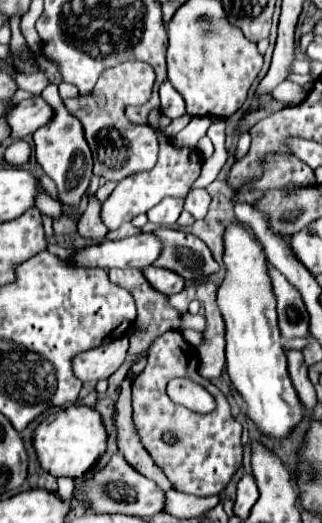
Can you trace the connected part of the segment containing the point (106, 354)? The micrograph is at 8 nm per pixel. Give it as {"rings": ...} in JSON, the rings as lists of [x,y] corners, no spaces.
{"rings":[[[118,337],[100,349],[88,349],[72,359],[72,371],[80,381],[100,381],[108,379],[122,363],[128,351],[128,339]]]}

